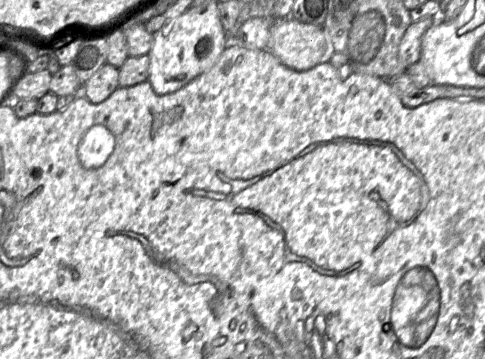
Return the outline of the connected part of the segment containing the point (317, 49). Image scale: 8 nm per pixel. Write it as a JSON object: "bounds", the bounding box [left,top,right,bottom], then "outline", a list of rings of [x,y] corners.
{"bounds":[268,17,328,72],"outline":[[[288,17],[272,21],[268,50],[286,67],[304,72],[320,63],[328,40],[323,26],[302,23]]]}

